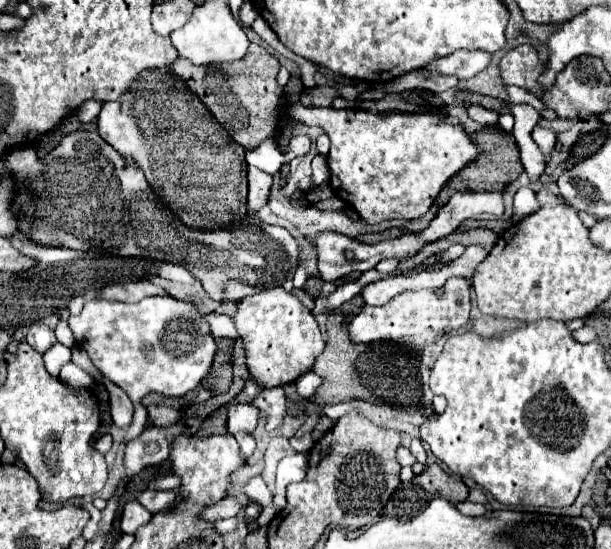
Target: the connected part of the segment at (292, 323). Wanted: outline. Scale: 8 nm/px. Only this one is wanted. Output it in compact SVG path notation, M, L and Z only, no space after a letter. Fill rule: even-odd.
M281 286L265 288L239 302L233 320L247 352L249 374L257 384L263 388L283 386L307 372L307 364L299 364L299 348L307 352L307 318L311 318L311 310Z

